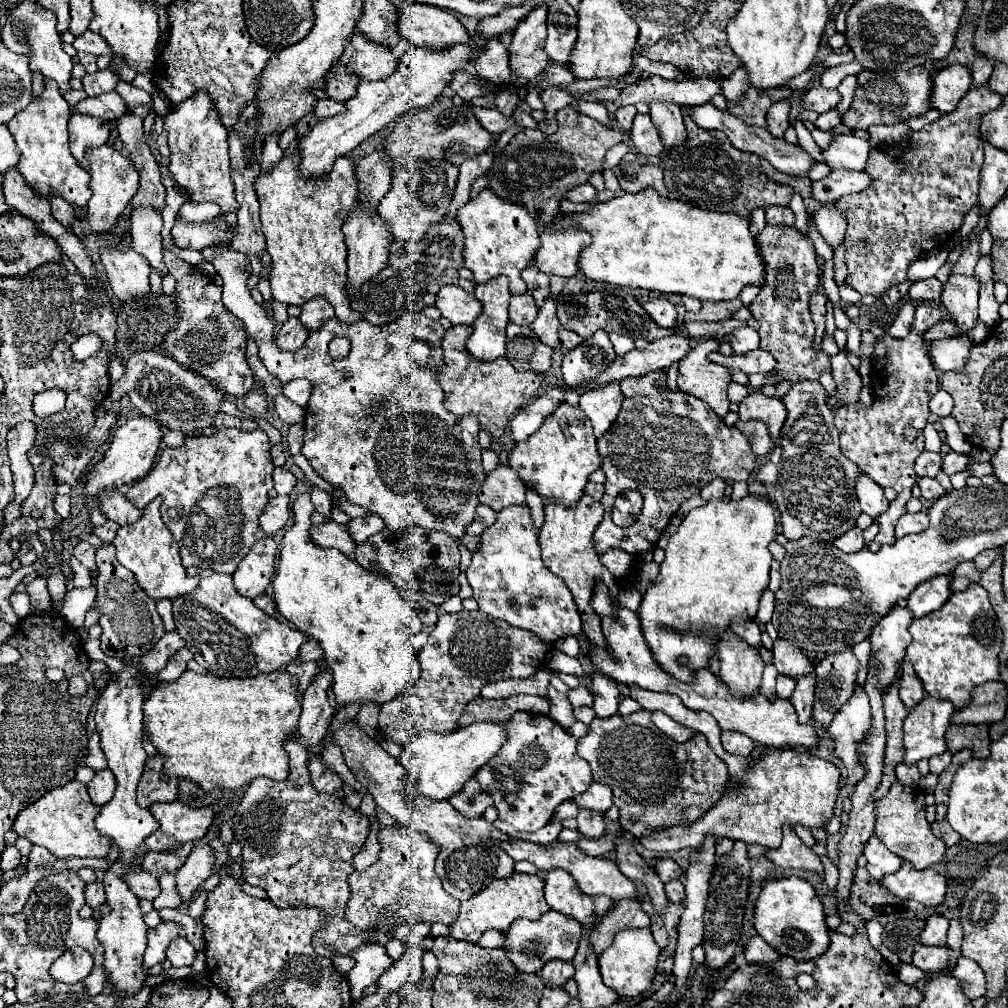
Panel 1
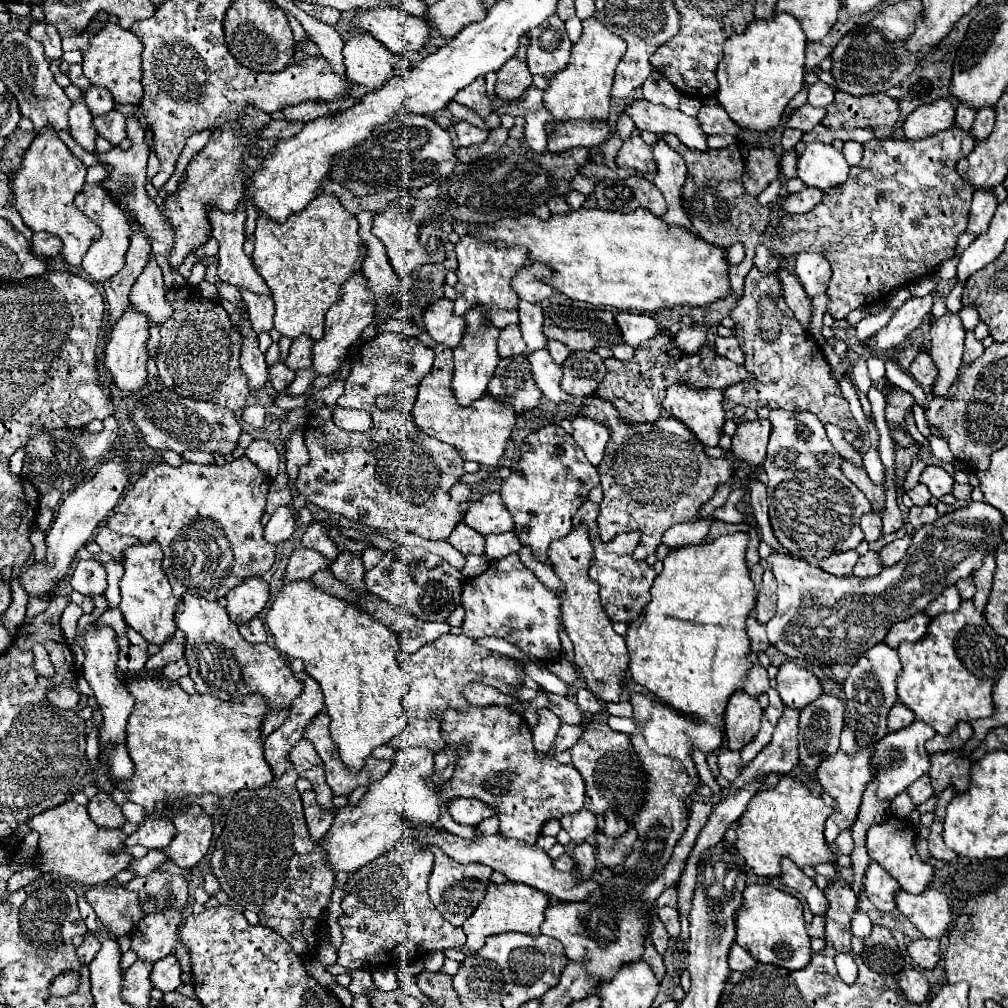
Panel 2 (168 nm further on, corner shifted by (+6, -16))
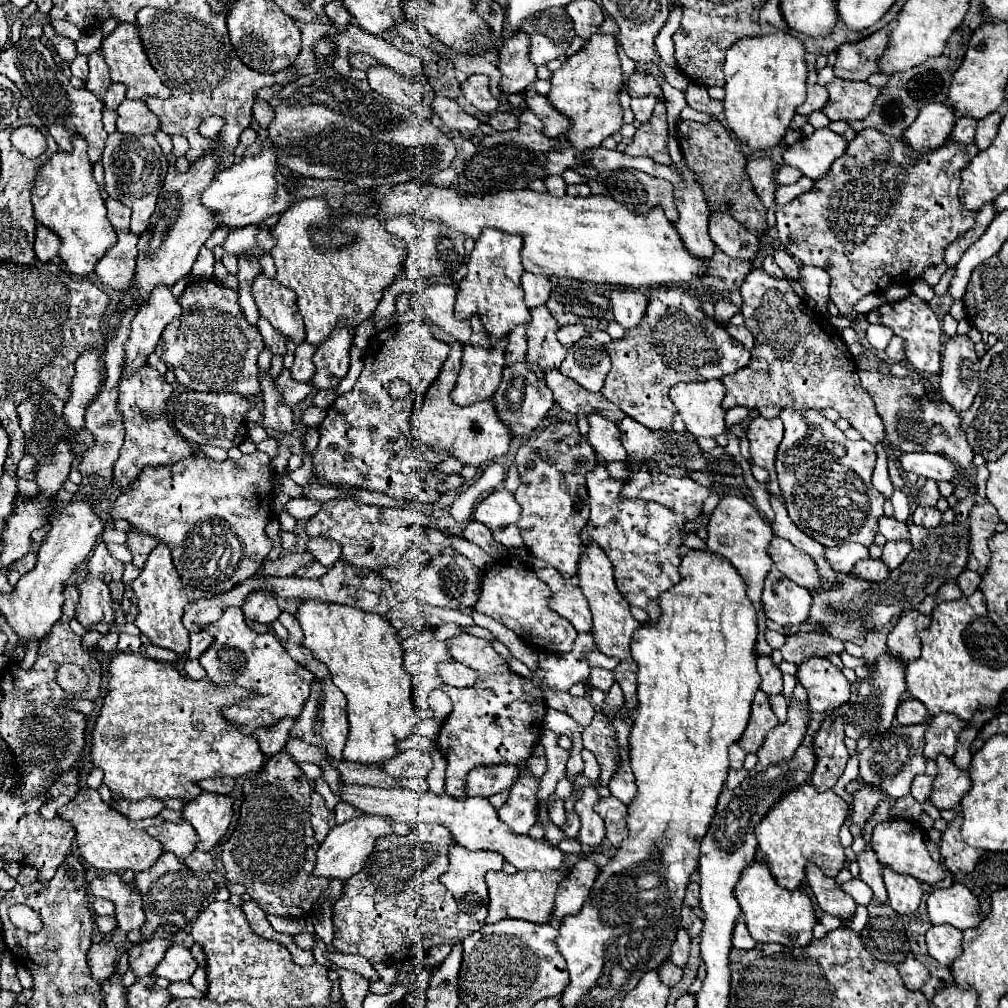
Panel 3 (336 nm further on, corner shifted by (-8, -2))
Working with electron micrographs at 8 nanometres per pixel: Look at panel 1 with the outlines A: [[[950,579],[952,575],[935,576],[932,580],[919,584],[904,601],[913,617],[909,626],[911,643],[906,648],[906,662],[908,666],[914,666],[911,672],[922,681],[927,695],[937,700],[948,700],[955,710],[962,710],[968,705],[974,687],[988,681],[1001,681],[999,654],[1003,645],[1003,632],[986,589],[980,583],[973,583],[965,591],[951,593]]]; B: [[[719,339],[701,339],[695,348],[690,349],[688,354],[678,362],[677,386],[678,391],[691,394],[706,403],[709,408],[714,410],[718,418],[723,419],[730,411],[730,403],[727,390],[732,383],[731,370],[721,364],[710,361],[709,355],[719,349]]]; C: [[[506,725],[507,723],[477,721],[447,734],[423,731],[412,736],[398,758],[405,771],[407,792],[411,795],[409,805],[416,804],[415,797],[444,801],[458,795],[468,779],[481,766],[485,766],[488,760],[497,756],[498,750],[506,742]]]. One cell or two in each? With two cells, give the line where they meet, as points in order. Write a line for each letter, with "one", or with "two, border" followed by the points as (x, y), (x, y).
A: two, border (951, 593), (940, 607), (928, 614), (913, 619)
B: one
C: one

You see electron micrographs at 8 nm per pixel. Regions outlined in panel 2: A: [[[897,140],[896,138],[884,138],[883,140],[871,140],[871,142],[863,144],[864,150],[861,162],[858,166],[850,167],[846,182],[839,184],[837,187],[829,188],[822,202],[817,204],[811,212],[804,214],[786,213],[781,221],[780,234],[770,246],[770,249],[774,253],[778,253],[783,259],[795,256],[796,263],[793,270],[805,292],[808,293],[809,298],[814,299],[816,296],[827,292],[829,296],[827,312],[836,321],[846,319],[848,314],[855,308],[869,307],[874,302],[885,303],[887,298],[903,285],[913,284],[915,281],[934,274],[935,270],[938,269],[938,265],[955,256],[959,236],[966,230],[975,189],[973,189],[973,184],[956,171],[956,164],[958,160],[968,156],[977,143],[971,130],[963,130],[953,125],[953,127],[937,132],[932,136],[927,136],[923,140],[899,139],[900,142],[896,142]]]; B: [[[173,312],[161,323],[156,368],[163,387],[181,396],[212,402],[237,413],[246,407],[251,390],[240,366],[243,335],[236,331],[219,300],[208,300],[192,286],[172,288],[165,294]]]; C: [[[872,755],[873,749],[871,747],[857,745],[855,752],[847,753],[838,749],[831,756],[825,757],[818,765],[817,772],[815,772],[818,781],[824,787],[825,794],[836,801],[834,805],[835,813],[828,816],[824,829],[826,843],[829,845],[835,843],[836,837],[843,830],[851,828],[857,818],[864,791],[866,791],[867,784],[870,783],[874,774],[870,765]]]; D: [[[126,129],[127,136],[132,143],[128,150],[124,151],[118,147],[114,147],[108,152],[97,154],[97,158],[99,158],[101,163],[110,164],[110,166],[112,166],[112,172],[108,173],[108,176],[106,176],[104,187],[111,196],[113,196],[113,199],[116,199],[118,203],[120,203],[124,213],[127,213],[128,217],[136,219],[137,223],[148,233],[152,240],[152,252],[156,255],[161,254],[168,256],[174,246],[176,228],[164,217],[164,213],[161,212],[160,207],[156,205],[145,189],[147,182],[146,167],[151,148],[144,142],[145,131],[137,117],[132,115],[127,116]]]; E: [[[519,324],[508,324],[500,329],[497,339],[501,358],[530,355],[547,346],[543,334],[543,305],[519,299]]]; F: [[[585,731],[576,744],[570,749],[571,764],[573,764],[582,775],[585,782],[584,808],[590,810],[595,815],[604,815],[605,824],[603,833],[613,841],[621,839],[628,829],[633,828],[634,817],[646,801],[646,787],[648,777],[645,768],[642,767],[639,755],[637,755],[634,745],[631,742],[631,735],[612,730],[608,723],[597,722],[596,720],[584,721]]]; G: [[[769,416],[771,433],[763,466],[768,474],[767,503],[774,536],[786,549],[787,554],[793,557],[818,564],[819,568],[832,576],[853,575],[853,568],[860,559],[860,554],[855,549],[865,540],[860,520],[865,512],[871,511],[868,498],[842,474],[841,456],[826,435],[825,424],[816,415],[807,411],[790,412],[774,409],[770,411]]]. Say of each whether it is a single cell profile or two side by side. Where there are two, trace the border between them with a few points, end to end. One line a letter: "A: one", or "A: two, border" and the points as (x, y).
A: two, border (794, 255), (800, 250), (813, 249), (821, 251), (827, 257), (831, 278), (825, 291)
B: one
C: one
D: one
E: two, border (519, 324), (521, 336), (526, 347), (525, 354)
F: two, border (604, 815), (607, 813), (619, 815), (629, 828)
G: two, border (854, 549), (846, 549), (828, 555), (818, 563)

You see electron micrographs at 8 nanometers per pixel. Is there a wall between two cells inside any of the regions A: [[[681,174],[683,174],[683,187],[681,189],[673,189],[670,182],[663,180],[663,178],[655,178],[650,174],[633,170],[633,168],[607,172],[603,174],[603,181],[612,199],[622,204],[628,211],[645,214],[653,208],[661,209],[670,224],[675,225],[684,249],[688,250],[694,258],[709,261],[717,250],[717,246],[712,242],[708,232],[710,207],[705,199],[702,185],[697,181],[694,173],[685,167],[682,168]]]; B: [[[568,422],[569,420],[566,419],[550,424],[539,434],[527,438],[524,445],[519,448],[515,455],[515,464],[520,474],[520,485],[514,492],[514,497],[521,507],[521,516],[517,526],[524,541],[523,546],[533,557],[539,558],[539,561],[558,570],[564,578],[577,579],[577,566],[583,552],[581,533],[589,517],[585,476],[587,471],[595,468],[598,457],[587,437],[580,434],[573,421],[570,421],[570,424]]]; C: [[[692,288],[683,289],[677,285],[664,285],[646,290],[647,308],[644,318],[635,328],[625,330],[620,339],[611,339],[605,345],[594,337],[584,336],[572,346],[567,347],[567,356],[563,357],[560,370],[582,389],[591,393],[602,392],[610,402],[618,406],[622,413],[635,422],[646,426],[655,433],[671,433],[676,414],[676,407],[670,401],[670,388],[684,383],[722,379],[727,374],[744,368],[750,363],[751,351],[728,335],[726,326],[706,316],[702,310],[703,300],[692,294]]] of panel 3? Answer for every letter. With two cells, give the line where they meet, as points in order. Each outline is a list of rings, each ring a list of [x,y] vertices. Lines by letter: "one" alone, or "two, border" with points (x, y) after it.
A: two, border (675, 189), (673, 196), (678, 212), (675, 225)
B: one
C: two, border (605, 345), (610, 367), (603, 381), (601, 391)

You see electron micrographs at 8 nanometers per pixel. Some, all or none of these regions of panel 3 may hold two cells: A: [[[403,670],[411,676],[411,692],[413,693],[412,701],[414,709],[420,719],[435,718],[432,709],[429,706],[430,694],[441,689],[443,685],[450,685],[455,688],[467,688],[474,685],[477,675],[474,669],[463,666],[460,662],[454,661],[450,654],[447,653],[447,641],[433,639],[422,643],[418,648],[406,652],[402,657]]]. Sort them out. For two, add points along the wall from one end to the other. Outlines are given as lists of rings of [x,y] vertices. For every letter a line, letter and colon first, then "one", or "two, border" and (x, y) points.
A: two, border (452, 660), (442, 661), (437, 666), (437, 675), (443, 684)

